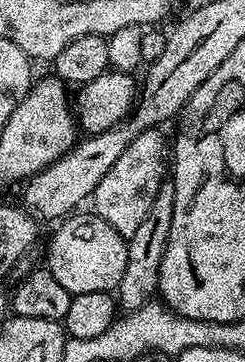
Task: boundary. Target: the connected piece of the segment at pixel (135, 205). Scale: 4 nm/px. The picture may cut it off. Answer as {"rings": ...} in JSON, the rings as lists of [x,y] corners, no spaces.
{"rings":[[[160,127],[148,128],[140,132],[119,154],[115,166],[103,174],[103,182],[95,186],[91,197],[92,211],[107,222],[121,236],[128,238],[135,234],[135,229],[141,225],[147,210],[151,210],[151,202],[155,202],[155,194],[159,194],[159,186],[166,183],[167,165],[171,160],[171,144],[161,133]]]}

